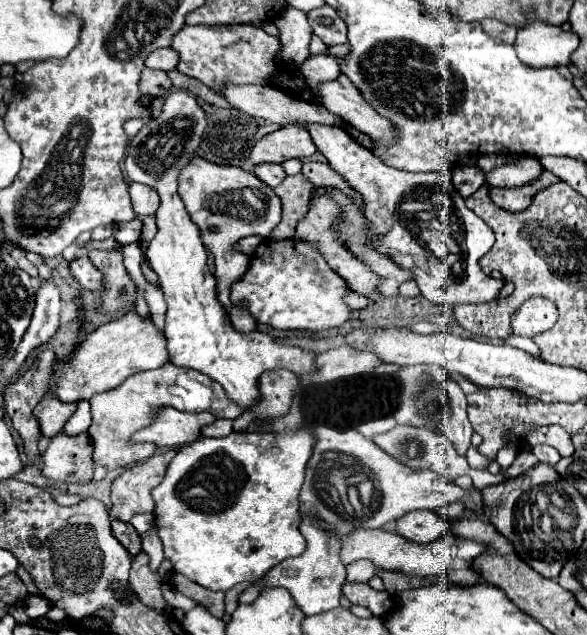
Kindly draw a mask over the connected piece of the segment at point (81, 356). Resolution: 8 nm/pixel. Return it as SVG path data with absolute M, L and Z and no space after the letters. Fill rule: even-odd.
M126 314L118 320L102 324L92 334L86 336L84 342L78 342L66 358L58 358L54 362L54 372L50 376L50 388L56 398L64 404L90 400L98 392L108 392L118 388L128 376L144 370L160 368L168 362L166 338L158 332L152 320L144 320L138 314ZM54 386L54 388L52 388Z

